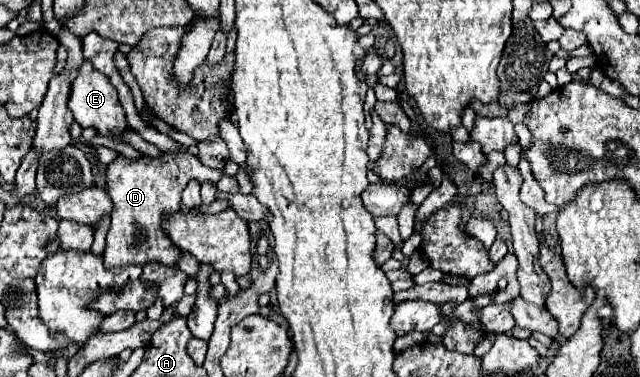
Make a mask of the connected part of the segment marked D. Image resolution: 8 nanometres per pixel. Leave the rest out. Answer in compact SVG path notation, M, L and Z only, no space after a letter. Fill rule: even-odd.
M167 151L159 157L141 155L141 159L127 159L117 155L113 163L107 165L107 193L113 201L111 227L107 233L105 245L105 265L107 269L127 267L127 265L145 265L151 259L157 259L163 265L177 265L181 251L167 237L161 221L165 213L175 213L181 209L181 191L189 179L213 181L217 183L223 173L207 169L199 157L183 151Z

